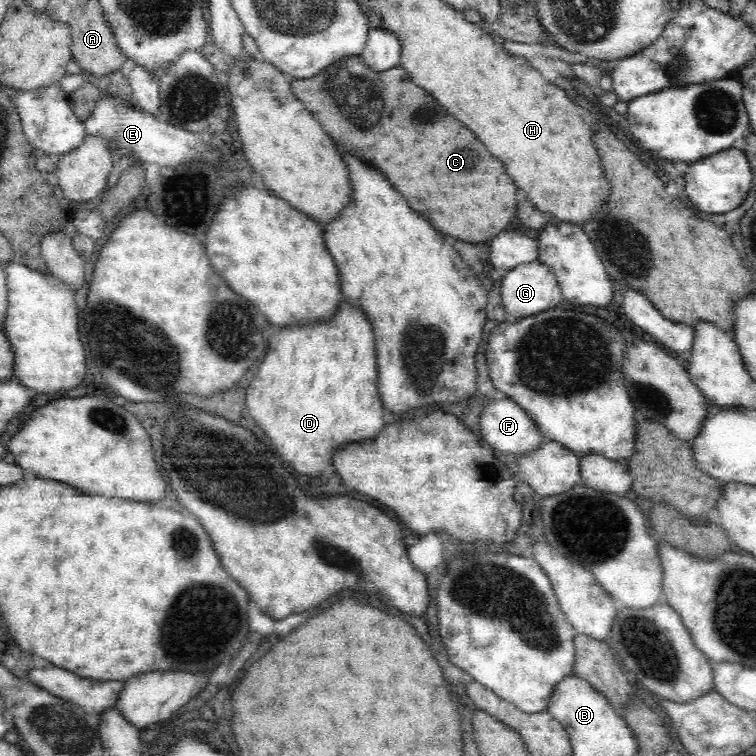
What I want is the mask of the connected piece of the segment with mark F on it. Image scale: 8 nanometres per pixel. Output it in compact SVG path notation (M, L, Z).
M503 395L486 401L480 412L480 428L486 446L502 457L517 458L526 451L534 450L544 440L529 414L516 401Z

